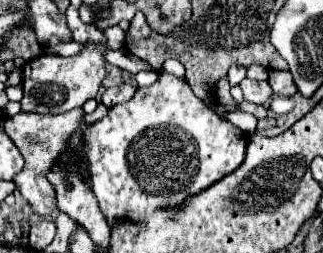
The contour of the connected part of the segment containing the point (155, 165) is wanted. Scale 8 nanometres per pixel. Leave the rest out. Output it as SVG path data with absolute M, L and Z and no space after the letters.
M161 73L151 87L139 87L133 99L111 107L105 119L93 123L85 131L91 187L99 201L101 213L113 227L113 223L121 223L121 219L141 223L147 221L157 209L181 207L189 197L205 191L205 187L211 187L243 163L247 139L249 135L245 131L215 115L199 97L195 97L187 81L169 73Z

